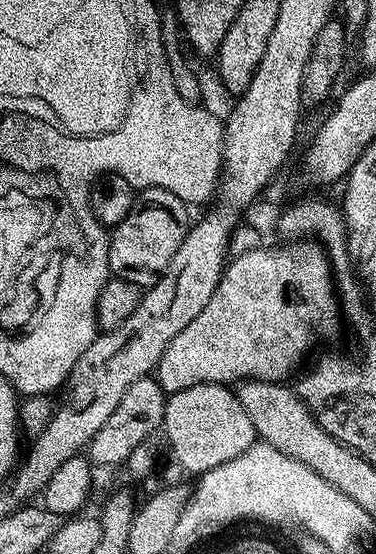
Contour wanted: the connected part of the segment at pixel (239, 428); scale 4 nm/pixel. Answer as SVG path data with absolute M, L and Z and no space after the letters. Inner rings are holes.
M223 383L191 385L191 389L168 396L165 401L164 435L177 458L176 466L182 472L190 471L193 477L200 477L207 469L215 469L215 465L231 461L231 457L239 457L239 453L246 451L257 439L251 417L247 417L236 394Z

